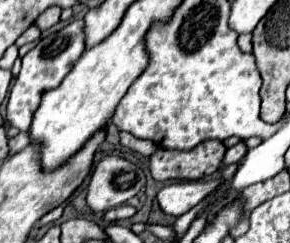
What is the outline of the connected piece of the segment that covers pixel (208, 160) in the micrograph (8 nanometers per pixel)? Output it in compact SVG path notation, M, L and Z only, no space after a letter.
M207 140L187 152L157 148L149 158L149 170L157 182L199 180L203 176L211 176L221 166L223 154L225 144L219 140Z

